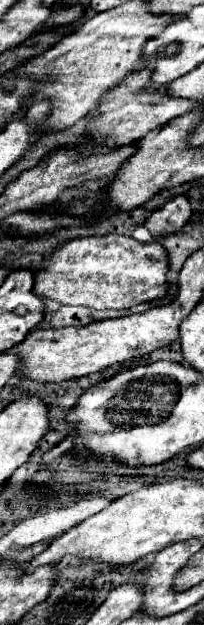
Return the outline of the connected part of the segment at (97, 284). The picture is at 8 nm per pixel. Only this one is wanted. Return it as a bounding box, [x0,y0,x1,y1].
[33,234,167,308]

